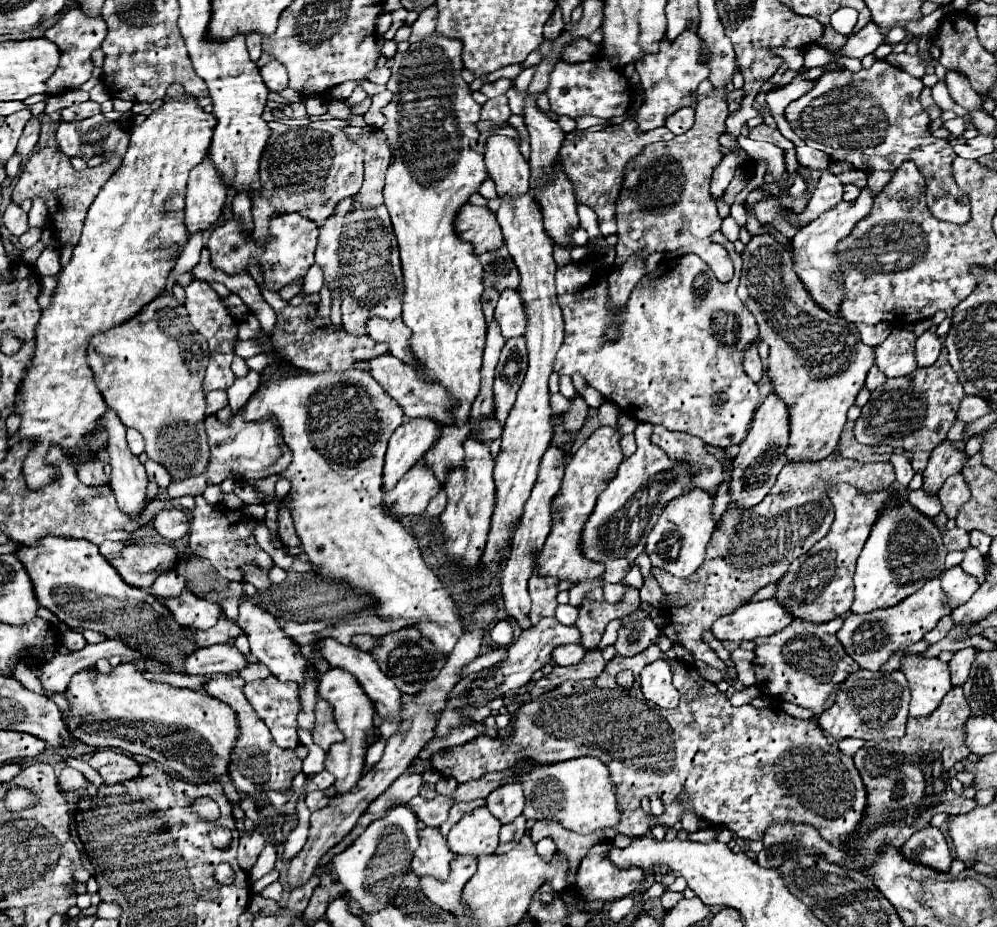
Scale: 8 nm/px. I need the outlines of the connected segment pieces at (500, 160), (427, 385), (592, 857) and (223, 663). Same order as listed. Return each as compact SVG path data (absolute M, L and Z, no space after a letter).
M489 136L485 142L485 166L499 196L523 194L529 190L531 170L519 152L519 142L507 136Z
M381 354L379 358L371 360L371 376L383 386L383 390L391 398L397 400L397 404L403 408L405 416L409 416L409 418L425 416L425 418L431 418L431 420L437 420L437 422L443 422L443 424L451 424L451 426L455 424L455 420L453 420L455 406L453 406L447 390L443 386L439 386L437 382L423 380L419 376L417 368L395 360L395 356L391 356L391 354Z
M609 842L595 844L579 864L579 870L575 874L575 892L587 902L613 902L633 894L643 886L645 872L641 868L623 870L613 866L605 858L607 850Z
M235 644L197 648L185 662L187 674L231 674L249 666L247 656Z

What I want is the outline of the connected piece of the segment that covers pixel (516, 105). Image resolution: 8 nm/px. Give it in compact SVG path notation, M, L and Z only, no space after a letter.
M511 86L511 88L505 92L505 96L509 98L509 106L511 106L511 112L523 118L523 104L527 102L527 90L519 92L515 86Z

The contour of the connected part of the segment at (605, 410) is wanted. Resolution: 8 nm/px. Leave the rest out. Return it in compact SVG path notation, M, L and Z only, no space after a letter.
M605 402L603 406L599 406L599 424L617 428L617 414L619 414L619 408L613 402Z

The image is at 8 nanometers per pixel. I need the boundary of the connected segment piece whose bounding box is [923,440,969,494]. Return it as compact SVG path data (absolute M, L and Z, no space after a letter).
M951 440L939 442L939 446L935 446L935 452L931 452L929 464L923 472L923 478L925 478L923 488L927 492L935 494L949 476L955 476L961 472L961 468L965 466L967 460L969 460L969 456L965 454L965 450L955 448L951 444Z

